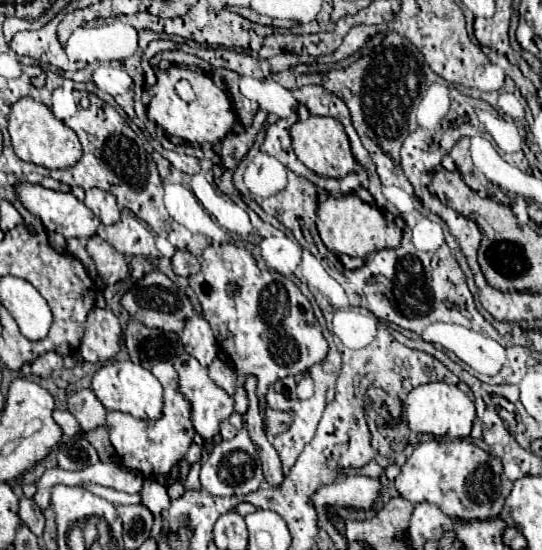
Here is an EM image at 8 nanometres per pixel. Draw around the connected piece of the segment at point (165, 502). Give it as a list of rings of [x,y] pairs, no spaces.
[[[147,480],[147,482],[143,484],[141,494],[143,494],[143,504],[145,504],[153,514],[159,514],[159,512],[167,510],[169,504],[171,504],[171,498],[169,498],[169,494],[167,494],[167,488],[161,486],[157,480]]]

